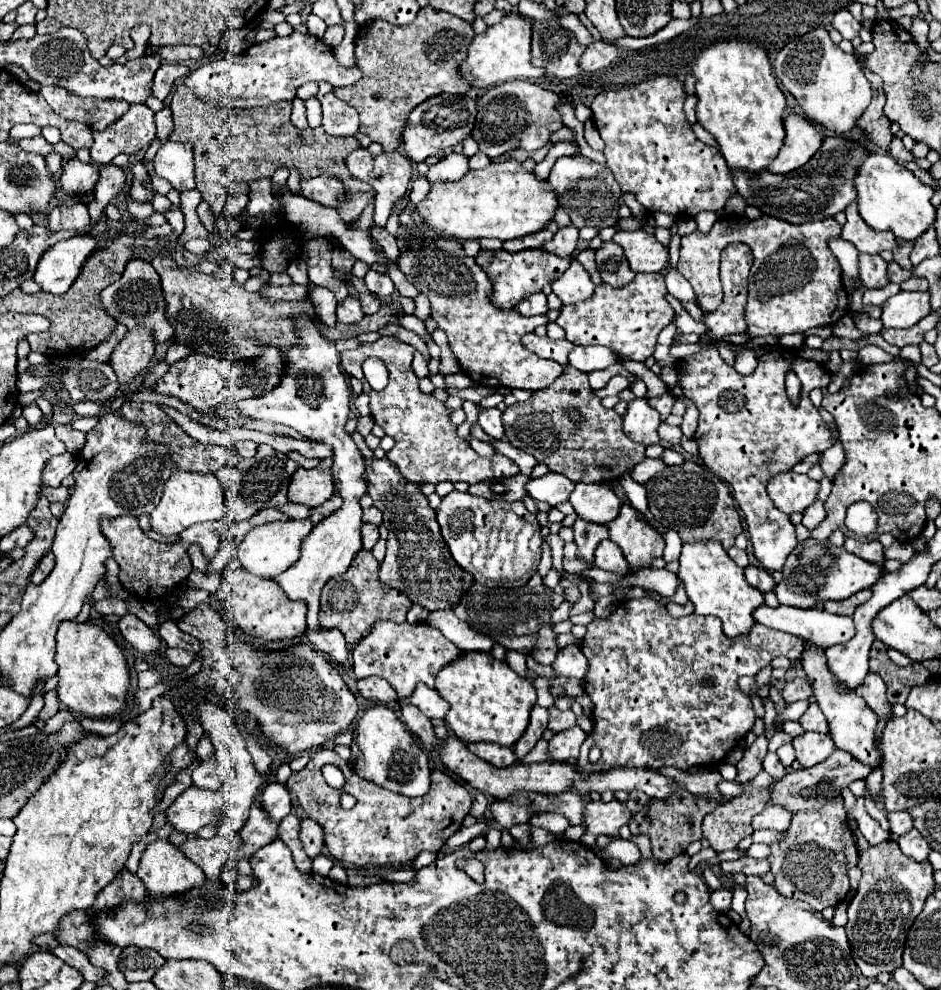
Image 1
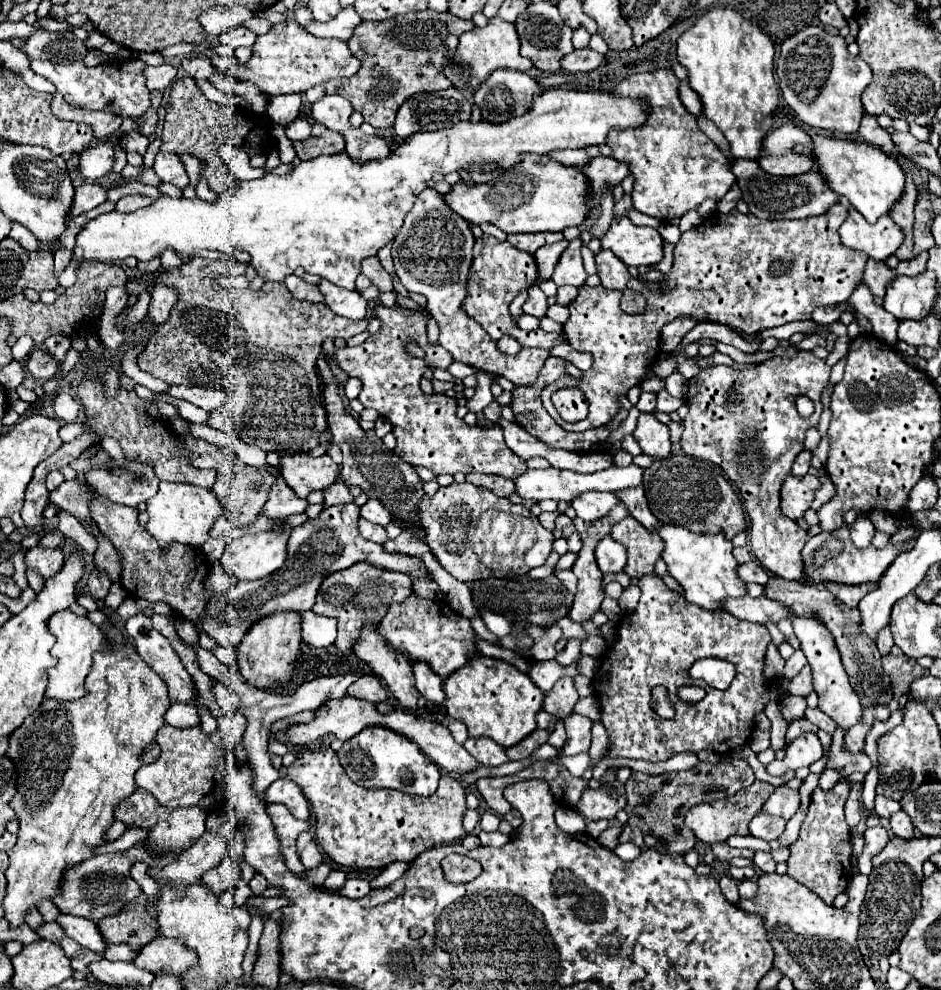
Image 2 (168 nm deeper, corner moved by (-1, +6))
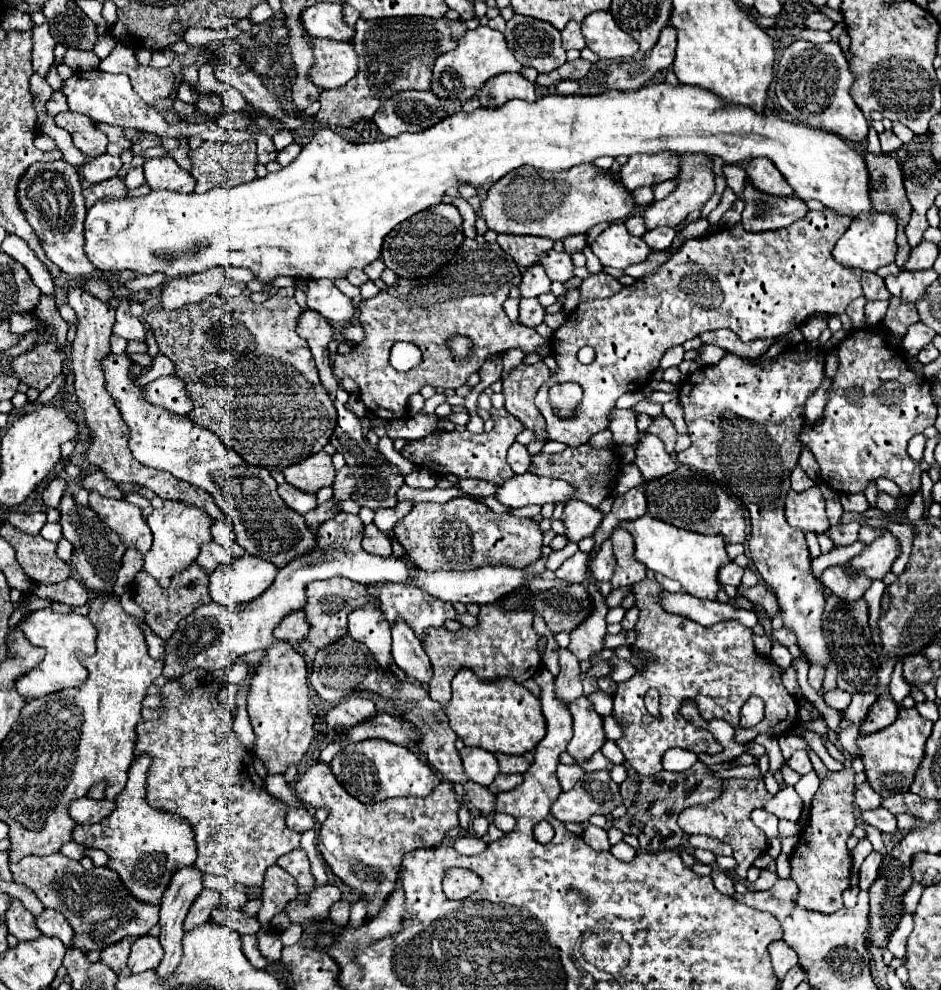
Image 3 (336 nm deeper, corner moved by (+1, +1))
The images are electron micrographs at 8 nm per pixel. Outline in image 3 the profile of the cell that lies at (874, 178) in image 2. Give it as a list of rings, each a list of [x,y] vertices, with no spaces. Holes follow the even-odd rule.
[[[655,83],[639,91],[605,91],[587,97],[549,93],[535,103],[513,99],[497,109],[479,107],[473,113],[459,111],[421,133],[405,133],[373,143],[351,143],[329,127],[323,127],[291,165],[245,185],[217,187],[207,193],[189,195],[177,191],[151,191],[145,197],[107,197],[97,201],[87,211],[85,219],[85,253],[91,263],[105,273],[129,269],[151,275],[159,271],[173,279],[221,265],[247,267],[255,271],[257,279],[263,283],[269,283],[277,275],[289,275],[299,281],[319,277],[337,279],[345,277],[353,267],[363,269],[379,259],[385,235],[411,215],[439,205],[449,187],[473,185],[475,189],[487,191],[497,179],[521,165],[561,171],[581,163],[593,163],[603,155],[631,157],[635,153],[653,155],[661,151],[679,155],[703,153],[721,157],[731,165],[767,157],[799,199],[817,199],[831,211],[851,219],[871,209],[869,175],[863,155],[847,147],[841,137],[823,129],[787,123],[773,115],[761,115],[743,105],[725,107],[717,95],[703,87]]]

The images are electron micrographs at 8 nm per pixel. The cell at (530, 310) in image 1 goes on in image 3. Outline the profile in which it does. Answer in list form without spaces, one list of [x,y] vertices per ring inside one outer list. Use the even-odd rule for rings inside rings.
[[[521,299],[521,309],[519,309],[519,323],[525,327],[535,329],[537,325],[543,323],[545,309],[539,305],[539,301],[533,299]]]

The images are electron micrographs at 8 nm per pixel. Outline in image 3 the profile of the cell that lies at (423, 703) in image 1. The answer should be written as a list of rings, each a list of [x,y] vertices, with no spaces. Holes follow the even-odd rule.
[[[397,619],[397,623],[391,625],[391,637],[393,637],[393,659],[397,667],[409,679],[417,683],[427,683],[433,675],[431,663],[413,629],[403,619]]]

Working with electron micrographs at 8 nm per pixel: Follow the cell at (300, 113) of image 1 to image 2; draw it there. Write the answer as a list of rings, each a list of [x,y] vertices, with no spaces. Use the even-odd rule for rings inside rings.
[[[299,116],[299,118],[295,118],[289,126],[287,126],[287,138],[291,140],[291,142],[297,142],[297,140],[305,140],[305,138],[309,138],[311,136],[311,124],[309,124],[309,120],[307,118],[303,118],[303,116]]]

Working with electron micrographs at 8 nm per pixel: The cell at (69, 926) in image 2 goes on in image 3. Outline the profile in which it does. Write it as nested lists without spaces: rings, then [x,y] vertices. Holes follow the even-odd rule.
[[[45,909],[41,915],[35,917],[35,925],[43,935],[49,937],[59,937],[65,945],[71,943],[73,939],[73,929],[69,927],[69,923],[65,921],[65,917],[53,909]]]

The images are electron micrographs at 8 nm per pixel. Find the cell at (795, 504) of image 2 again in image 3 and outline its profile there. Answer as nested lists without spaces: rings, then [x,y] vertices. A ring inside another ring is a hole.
[[[811,487],[805,493],[787,493],[785,499],[785,515],[791,527],[801,531],[823,533],[829,529],[829,519],[825,515],[825,499],[819,487]]]

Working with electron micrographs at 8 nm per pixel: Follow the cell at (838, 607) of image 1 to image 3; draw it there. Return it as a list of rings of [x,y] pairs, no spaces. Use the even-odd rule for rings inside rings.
[[[841,565],[827,567],[821,575],[821,583],[837,597],[845,601],[857,601],[869,589],[871,579],[861,579],[861,575],[845,575]]]

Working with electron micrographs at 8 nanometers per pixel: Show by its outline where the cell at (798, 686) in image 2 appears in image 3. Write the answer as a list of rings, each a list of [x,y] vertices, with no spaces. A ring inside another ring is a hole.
[[[811,665],[811,669],[809,669],[809,685],[811,685],[815,691],[819,691],[819,689],[821,689],[823,677],[825,677],[825,667]]]

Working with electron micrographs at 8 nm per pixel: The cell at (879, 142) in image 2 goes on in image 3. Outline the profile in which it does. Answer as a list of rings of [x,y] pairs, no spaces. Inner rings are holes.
[[[865,155],[865,165],[871,179],[871,205],[875,211],[885,211],[897,221],[897,257],[895,265],[903,269],[909,259],[911,247],[905,237],[905,227],[911,217],[911,205],[903,187],[901,165],[893,155]]]

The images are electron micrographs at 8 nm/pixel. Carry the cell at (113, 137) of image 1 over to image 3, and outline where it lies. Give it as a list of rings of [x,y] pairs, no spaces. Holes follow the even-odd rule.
[[[101,155],[97,159],[93,159],[89,165],[83,165],[81,167],[81,175],[87,183],[95,185],[95,183],[101,183],[109,177],[117,177],[119,175],[119,169],[121,169],[121,159],[117,155]]]

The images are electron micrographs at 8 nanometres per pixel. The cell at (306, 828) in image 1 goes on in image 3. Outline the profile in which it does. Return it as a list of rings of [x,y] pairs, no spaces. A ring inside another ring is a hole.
[[[299,847],[295,851],[291,851],[289,855],[283,855],[277,865],[281,865],[291,877],[295,877],[297,881],[297,889],[299,893],[309,893],[315,887],[315,877],[311,873],[311,863],[307,859],[307,853]]]

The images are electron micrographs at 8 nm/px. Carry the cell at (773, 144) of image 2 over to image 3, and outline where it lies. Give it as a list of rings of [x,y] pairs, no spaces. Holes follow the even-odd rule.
[[[761,157],[761,159],[751,159],[745,167],[747,171],[747,179],[749,183],[765,193],[765,195],[773,195],[773,197],[791,197],[793,189],[789,187],[789,183],[785,183],[785,179],[777,173],[777,167],[773,167],[773,163],[769,163],[769,159]]]

